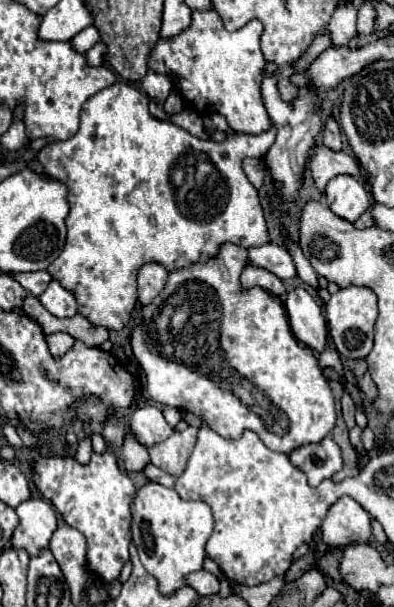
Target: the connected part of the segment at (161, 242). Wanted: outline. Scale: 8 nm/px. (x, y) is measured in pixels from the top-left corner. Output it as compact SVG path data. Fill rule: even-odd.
M116 83L104 91L100 91L98 95L94 95L92 99L88 99L82 105L82 115L80 115L80 129L74 137L66 139L66 141L56 141L46 145L36 157L38 161L44 165L46 173L50 177L54 177L56 181L64 183L68 187L68 205L70 205L70 213L66 219L66 243L64 243L64 251L60 251L60 255L48 265L48 273L52 275L52 279L56 279L62 287L68 287L68 291L72 291L76 295L76 305L78 305L78 313L84 315L94 327L106 327L110 331L122 331L128 321L130 315L136 307L136 271L140 271L140 267L144 263L160 263L164 265L168 271L178 271L184 267L190 267L194 263L206 263L208 259L214 259L220 251L222 243L234 243L240 247L258 247L270 241L268 237L268 227L266 227L266 219L264 219L264 209L260 205L260 197L256 187L248 181L248 177L244 175L242 169L242 159L244 157L262 157L268 147L274 143L276 137L276 129L270 129L266 133L260 135L248 135L248 133L228 133L224 141L210 141L210 139L198 139L192 133L188 133L186 129L170 123L170 121L162 121L150 115L148 111L148 95L138 91L132 85L126 83ZM210 235L210 241L206 241L204 237Z

